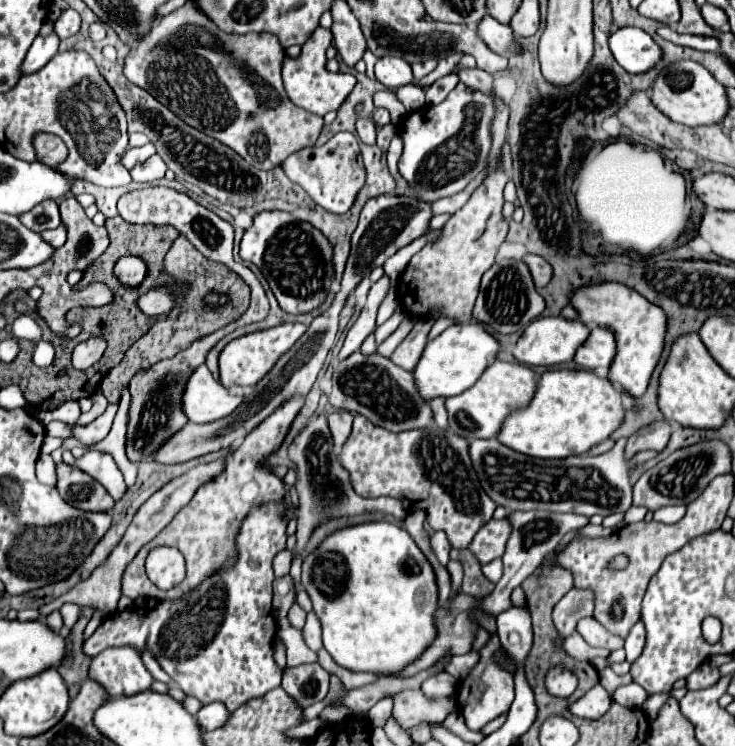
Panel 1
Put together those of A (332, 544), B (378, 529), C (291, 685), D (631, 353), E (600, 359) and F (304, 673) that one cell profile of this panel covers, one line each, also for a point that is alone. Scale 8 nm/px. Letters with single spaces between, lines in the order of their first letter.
A B
C F
D
E

